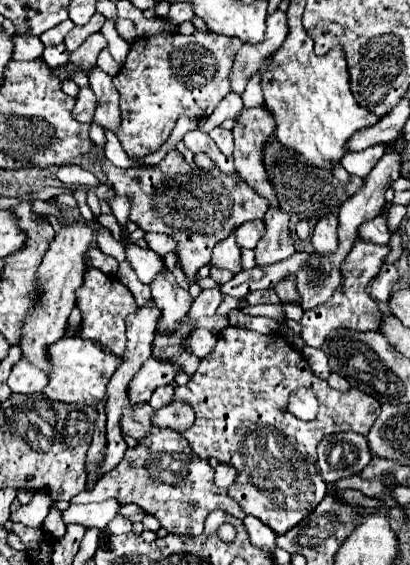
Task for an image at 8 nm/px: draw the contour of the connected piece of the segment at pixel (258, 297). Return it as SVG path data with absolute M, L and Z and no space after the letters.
M256 290L244 298L246 304L280 304L280 298L272 290Z

